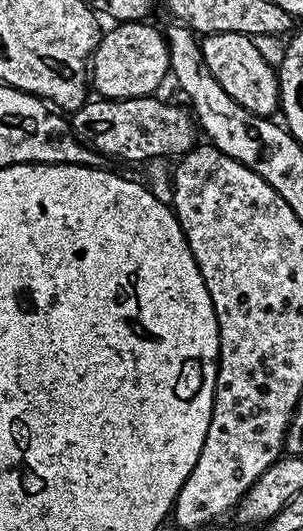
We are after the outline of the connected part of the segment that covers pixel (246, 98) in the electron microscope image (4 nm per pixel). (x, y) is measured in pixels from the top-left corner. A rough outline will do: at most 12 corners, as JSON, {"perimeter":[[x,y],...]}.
{"perimeter":[[206,35],[207,69],[247,109],[272,116],[278,72],[248,35]]}

